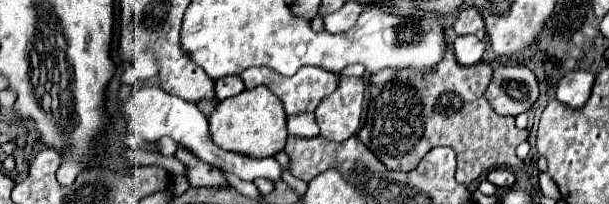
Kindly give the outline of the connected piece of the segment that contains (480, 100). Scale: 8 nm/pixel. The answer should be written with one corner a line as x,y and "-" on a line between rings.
451,49
445,53
445,59
433,69
433,73
429,73
429,75
425,75
425,77
421,77
421,75
409,75
409,73
397,75
397,71
379,71
377,75
371,77
371,85
369,85
371,101
369,101
369,107
367,107
365,125
363,125
363,129
361,129
357,135
359,135
359,139
375,153
375,157
377,157
385,167
389,167
391,171
405,171
405,173
407,173
407,171
413,171
413,169
419,165
419,161
423,159
423,155
425,155
427,151
431,151
433,147
437,147
437,145
451,145
451,147
455,149
455,153
457,153
457,181
463,183
463,185
469,185
471,181
475,181
477,177
481,177
481,175
483,175
485,171
489,171
489,169
497,169
497,167
521,167
523,161
517,159
515,149
517,149
519,143
523,143
523,141
527,139
529,133
527,133
525,129
523,129
523,131
517,129
513,117
503,117
503,115
497,115
497,113
493,111
493,107
491,107
489,101
485,99
485,89
487,89
487,85
491,83
491,77
493,77
491,65
487,65
487,63
477,63
477,65
471,65
471,67
463,67
463,65
459,65
459,63
455,61
455,55
453,55

